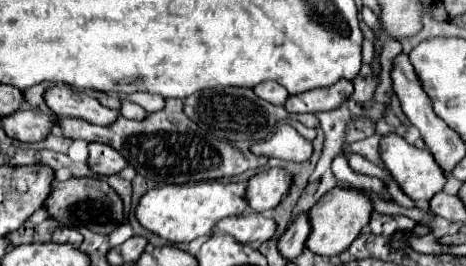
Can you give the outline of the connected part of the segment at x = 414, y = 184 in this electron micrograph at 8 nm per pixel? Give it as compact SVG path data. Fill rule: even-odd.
M385 135L381 139L379 145L379 153L381 159L387 167L387 171L393 175L393 179L397 181L397 185L403 189L405 195L409 195L413 201L419 199L431 199L433 195L437 195L443 185L447 183L447 175L445 171L439 167L439 163L435 161L435 157L427 151L427 149L415 149L413 145L409 145L403 137L399 135Z

